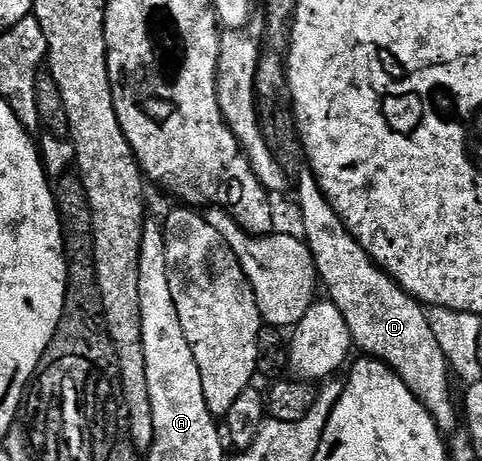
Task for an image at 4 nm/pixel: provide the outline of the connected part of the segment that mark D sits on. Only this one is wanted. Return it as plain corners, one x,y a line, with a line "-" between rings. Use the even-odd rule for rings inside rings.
303,170
299,176
299,216
303,219
302,239
315,259
318,279
327,287
326,295
341,310
349,326
351,343
364,357
387,364
413,390
413,394
429,410
435,425
444,434
460,427
461,416
455,413
451,401
451,384
445,354
433,338
424,305
416,302
400,288
378,264
371,261
367,251
347,233
339,215
319,188
315,176

